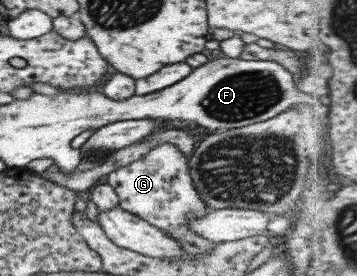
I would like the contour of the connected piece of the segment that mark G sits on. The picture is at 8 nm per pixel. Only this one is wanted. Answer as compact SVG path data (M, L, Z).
M160 143L142 159L108 173L104 181L110 184L119 197L119 206L138 218L166 231L183 246L185 255L204 255L215 249L214 243L190 232L189 222L208 214L210 208L200 199L194 187L188 165L189 155L182 155L172 143Z

